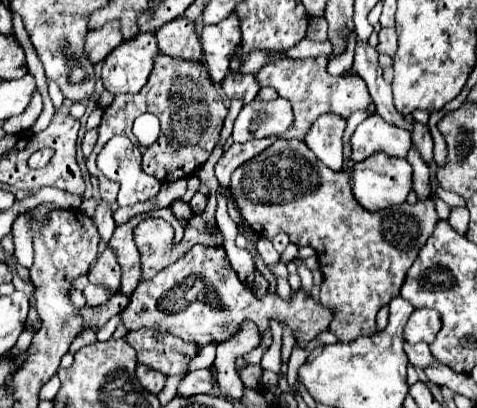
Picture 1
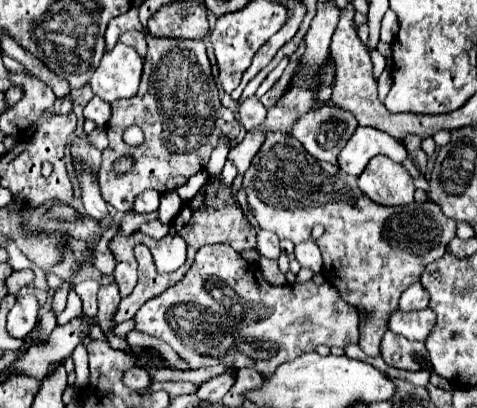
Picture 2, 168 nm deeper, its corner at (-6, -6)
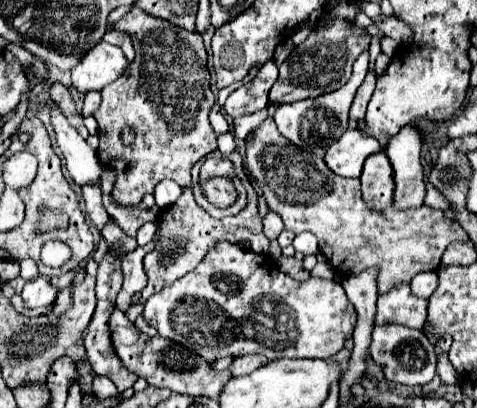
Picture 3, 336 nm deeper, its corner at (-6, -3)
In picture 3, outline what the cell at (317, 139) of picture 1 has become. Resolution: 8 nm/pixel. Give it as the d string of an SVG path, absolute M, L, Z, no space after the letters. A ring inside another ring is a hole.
M366 49L354 63L354 73L350 77L350 81L334 91L334 93L328 93L328 95L320 95L316 99L304 99L304 101L298 101L298 103L288 103L288 105L280 105L278 111L274 113L274 121L278 125L278 131L288 139L292 141L294 145L300 145L302 149L310 151L310 153L316 153L316 155L324 155L326 147L340 139L340 135L348 129L348 111L352 107L352 101L354 101L354 95L356 95L356 89L362 85L366 73L368 73L368 63L370 63L370 51ZM314 109L314 121L308 123L308 113Z

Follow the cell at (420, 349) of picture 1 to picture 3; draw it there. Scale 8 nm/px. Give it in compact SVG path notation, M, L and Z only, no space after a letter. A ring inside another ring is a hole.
M382 325L374 327L372 333L372 345L370 345L370 357L376 365L382 367L384 377L394 383L402 385L424 385L432 381L436 373L436 355L434 345L426 339L424 331L408 329L402 325Z

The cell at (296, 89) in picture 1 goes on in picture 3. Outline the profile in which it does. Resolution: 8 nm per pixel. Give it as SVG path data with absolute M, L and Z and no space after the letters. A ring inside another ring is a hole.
M258 111L258 113L254 113L254 115L244 115L244 117L236 117L234 119L234 135L236 137L240 137L240 139L244 139L256 125L260 125L262 121L266 119L266 111Z

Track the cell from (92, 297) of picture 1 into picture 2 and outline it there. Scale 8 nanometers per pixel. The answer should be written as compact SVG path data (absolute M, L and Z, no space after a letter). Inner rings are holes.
M84 280L84 282L78 282L76 286L78 286L78 294L82 294L84 314L88 314L88 316L96 316L96 312L98 312L98 304L96 304L98 282L94 282L94 280Z

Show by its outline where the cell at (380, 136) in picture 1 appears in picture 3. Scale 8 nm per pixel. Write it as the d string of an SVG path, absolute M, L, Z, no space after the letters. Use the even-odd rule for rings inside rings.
M352 129L344 137L328 145L324 161L328 167L342 177L360 177L366 157L380 151L380 143L374 137L364 137L364 131Z

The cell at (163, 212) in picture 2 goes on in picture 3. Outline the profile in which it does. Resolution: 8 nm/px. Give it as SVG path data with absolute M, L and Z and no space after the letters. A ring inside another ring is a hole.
M148 221L146 225L141 226L136 235L138 246L150 243L154 239L156 231L158 231L158 221Z

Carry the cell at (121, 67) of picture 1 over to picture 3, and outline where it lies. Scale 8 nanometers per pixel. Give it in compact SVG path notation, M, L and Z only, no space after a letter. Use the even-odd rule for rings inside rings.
M100 41L84 55L76 69L72 69L72 85L80 93L102 91L104 85L120 79L126 73L128 65L128 59L116 45Z

